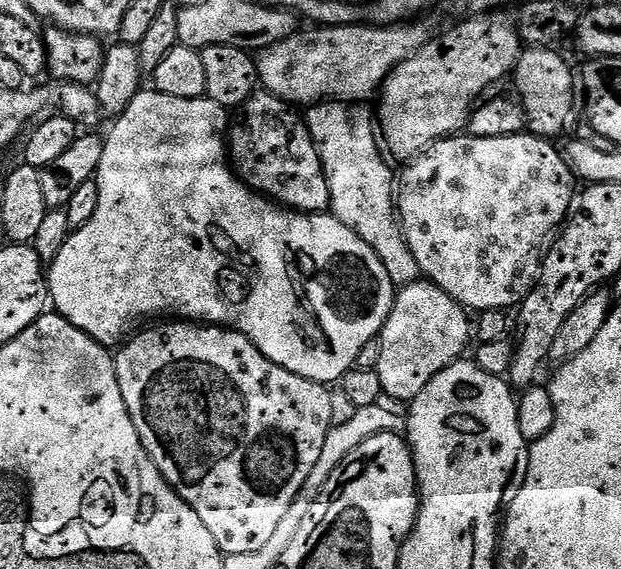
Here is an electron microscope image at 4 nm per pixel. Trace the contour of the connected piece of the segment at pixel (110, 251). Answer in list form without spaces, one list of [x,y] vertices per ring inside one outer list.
[[[142,89],[134,97],[134,101],[130,101],[126,110],[115,116],[113,123],[116,124],[106,134],[102,161],[94,176],[98,185],[98,209],[94,209],[94,217],[90,217],[86,225],[75,228],[69,234],[61,252],[46,271],[50,303],[55,314],[70,321],[70,325],[82,329],[82,333],[109,349],[123,344],[141,326],[139,323],[143,319],[156,321],[159,320],[156,319],[159,315],[168,315],[164,317],[171,317],[176,321],[226,327],[229,331],[245,335],[267,359],[274,361],[274,365],[285,367],[290,373],[306,377],[315,383],[339,384],[347,371],[356,367],[356,358],[362,345],[379,336],[396,303],[398,288],[390,281],[390,273],[386,273],[386,265],[382,265],[378,253],[374,253],[374,249],[370,249],[370,245],[366,245],[366,241],[362,241],[356,231],[342,225],[342,221],[338,221],[335,215],[291,210],[243,183],[230,166],[226,142],[230,111],[229,108],[218,105],[218,101],[207,97],[170,97],[155,89]]]

